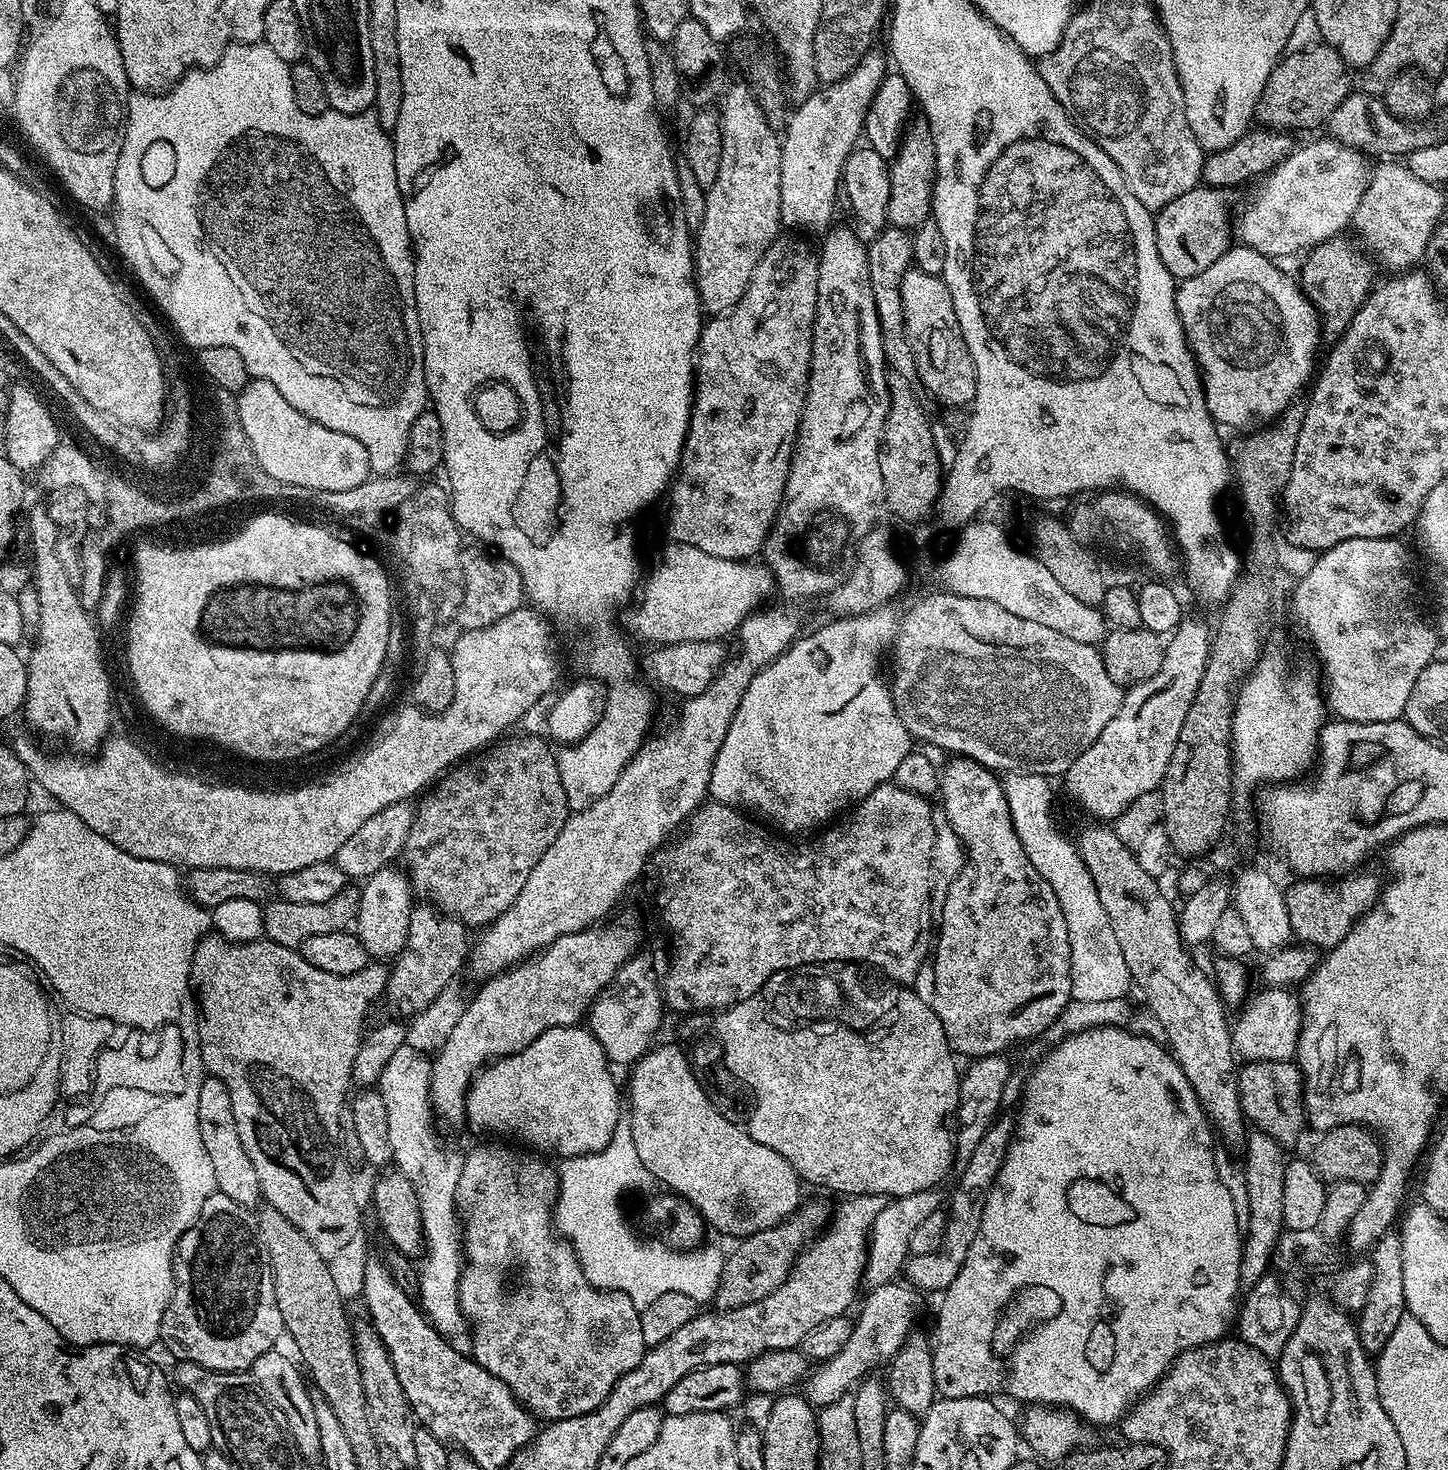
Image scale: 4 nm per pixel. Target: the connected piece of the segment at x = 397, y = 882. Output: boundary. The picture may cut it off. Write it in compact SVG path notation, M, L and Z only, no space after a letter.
M388 865L365 879L363 890L359 891L354 931L362 942L369 957L384 960L394 958L405 948L410 928L410 914L414 907L414 893L411 880L403 869Z

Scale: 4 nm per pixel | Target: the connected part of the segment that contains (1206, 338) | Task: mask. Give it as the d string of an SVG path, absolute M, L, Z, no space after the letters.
M1241 244L1230 247L1214 264L1206 270L1196 274L1194 277L1183 279L1176 290L1175 304L1179 312L1179 320L1183 324L1184 336L1187 338L1188 347L1196 359L1197 367L1201 371L1201 383L1204 385L1204 397L1206 398L1207 409L1210 410L1212 419L1217 425L1226 425L1232 428L1244 428L1246 430L1259 424L1264 424L1280 416L1285 409L1295 401L1295 396L1304 386L1311 381L1316 365L1314 366L1314 356L1319 340L1322 340L1322 325L1319 320L1319 313L1313 307L1311 301L1301 290L1301 285L1288 276L1282 269L1275 266L1277 264L1271 257L1259 254L1253 248L1248 248Z

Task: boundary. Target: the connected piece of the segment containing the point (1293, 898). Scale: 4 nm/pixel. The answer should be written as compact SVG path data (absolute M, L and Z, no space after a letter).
M1363 872L1343 878L1300 878L1295 881L1297 884L1287 885L1286 914L1290 914L1292 935L1299 943L1317 950L1336 948L1353 924L1374 907L1382 891L1382 880Z

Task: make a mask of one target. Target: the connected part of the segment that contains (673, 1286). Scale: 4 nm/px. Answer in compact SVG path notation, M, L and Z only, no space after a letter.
M622 1118L614 1130L614 1138L602 1150L582 1154L581 1156L570 1156L559 1165L560 1193L556 1196L556 1207L554 1209L554 1227L563 1236L572 1249L576 1252L578 1262L584 1271L584 1277L595 1286L603 1288L605 1292L625 1292L634 1302L634 1306L643 1310L655 1302L662 1294L687 1294L694 1298L697 1305L715 1301L716 1293L722 1287L724 1279L725 1253L716 1248L704 1248L697 1246L691 1250L669 1248L663 1239L643 1240L640 1236L632 1233L628 1220L624 1217L624 1208L620 1203L624 1195L631 1188L644 1188L650 1184L650 1177L646 1166L642 1166L642 1158L638 1158L638 1150L634 1146L634 1130L632 1121Z

